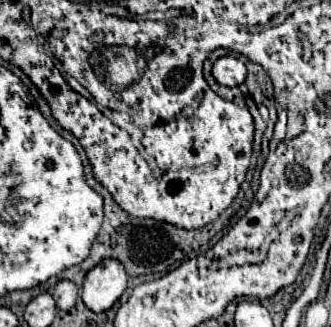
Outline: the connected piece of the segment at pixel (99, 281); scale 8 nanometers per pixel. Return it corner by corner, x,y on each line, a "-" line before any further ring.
105,259
97,267
93,267
83,281
83,303
95,311
107,311
125,291
127,287
127,273
121,261

